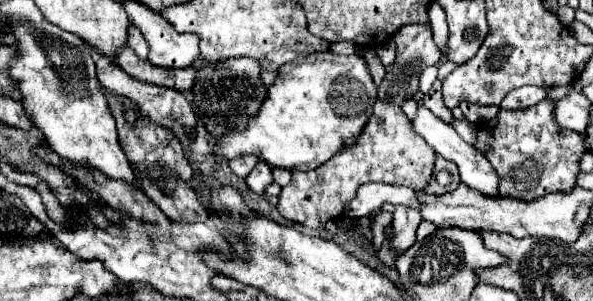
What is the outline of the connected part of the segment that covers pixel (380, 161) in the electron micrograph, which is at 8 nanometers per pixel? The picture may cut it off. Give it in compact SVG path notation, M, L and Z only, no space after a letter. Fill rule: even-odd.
M377 101L373 107L373 115L369 117L357 143L345 149L345 153L333 157L333 161L321 165L319 169L305 173L295 171L291 183L283 187L279 195L277 209L285 219L305 229L323 231L327 221L343 215L361 185L375 181L399 187L403 185L419 191L433 175L433 161L433 149L427 145L427 141L423 141L423 137L419 137L419 133L415 133L413 123L407 119L401 107Z

